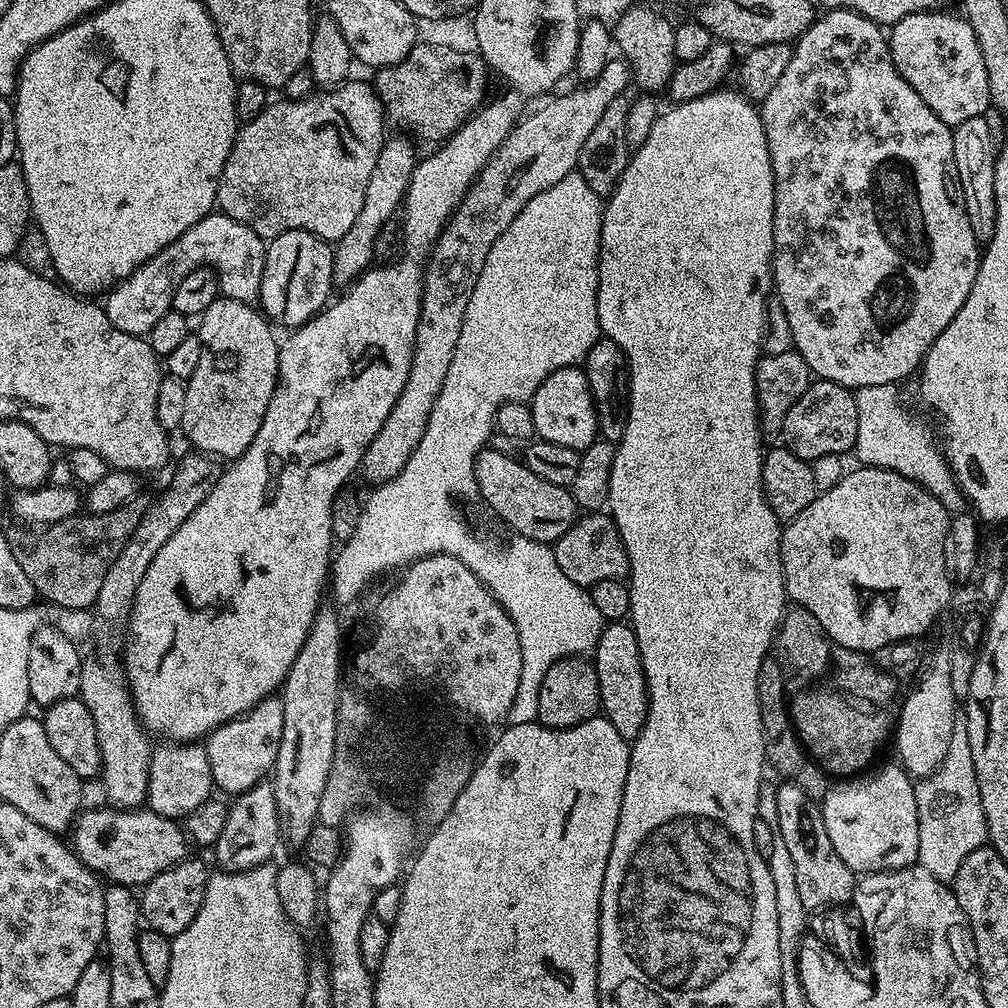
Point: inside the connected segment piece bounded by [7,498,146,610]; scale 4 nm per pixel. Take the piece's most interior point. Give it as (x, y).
(66, 561)

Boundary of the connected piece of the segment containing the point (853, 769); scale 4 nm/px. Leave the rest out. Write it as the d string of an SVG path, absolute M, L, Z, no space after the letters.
M837 647L832 654L834 662L840 661L838 674L828 680L824 686L802 694L798 700L808 708L808 716L796 716L794 704L794 718L800 728L799 738L807 751L816 758L828 753L836 754L839 758L821 759L821 767L831 777L852 778L871 767L870 760L887 738L888 720L886 708L891 704L898 687L897 681L883 672L878 666L869 663L862 664L859 653L850 652L848 648Z

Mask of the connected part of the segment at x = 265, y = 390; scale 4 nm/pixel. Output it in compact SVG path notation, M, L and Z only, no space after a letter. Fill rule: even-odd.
M221 295L204 311L198 324L201 361L198 362L198 370L194 370L186 382L186 411L182 413L180 428L188 435L197 453L213 458L221 456L224 462L231 462L248 449L250 442L254 442L262 420L266 418L266 408L270 406L270 398L276 389L280 344L278 336L276 340L272 333L273 325L253 305L231 300L225 295Z

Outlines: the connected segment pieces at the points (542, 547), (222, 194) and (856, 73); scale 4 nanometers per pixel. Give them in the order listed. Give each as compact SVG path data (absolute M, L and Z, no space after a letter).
M573 174L562 178L562 182L554 182L554 186L550 186L550 190L542 190L538 194L534 194L534 198L530 198L530 202L526 202L526 206L522 206L518 218L514 218L514 222L510 222L510 226L504 231L502 238L498 238L498 242L494 242L494 246L490 246L490 254L486 254L486 266L482 266L482 274L478 274L478 282L474 282L474 294L470 294L470 303L466 306L462 334L458 334L458 346L454 346L454 358L450 362L450 370L446 370L446 382L434 402L434 410L430 410L426 434L422 434L422 442L418 442L414 454L410 454L406 466L402 466L402 470L393 480L388 480L385 484L377 484L371 489L372 493L369 494L368 501L366 499L363 501L361 516L358 518L358 526L355 527L353 536L339 545L330 564L330 596L332 592L333 598L337 600L335 603L340 605L354 603L359 598L360 591L382 570L390 568L400 570L427 556L443 554L458 557L492 591L492 597L504 607L506 614L510 614L510 618L518 630L518 638L522 646L522 676L518 678L518 692L514 694L514 702L510 702L510 710L506 717L509 725L530 724L537 719L539 690L542 687L542 680L546 677L546 672L560 659L583 657L585 654L591 653L595 649L606 621L602 614L598 614L598 606L594 606L591 591L580 588L574 582L570 582L570 578L566 578L566 574L562 574L562 569L559 568L556 561L556 553L549 545L528 540L525 536L516 536L513 544L503 544L496 536L475 532L468 525L467 518L460 513L460 508L456 505L456 496L475 497L477 495L476 455L491 441L488 439L494 436L496 411L506 402L531 401L538 386L542 386L542 382L546 382L546 378L550 374L554 374L554 370L579 365L587 358L588 351L592 349L594 342L601 339L602 333L598 322L598 282L600 281L600 235L602 234L603 217L602 197L594 194L594 190L590 190L590 186L586 186L586 178Z
M349 79L338 88L320 90L304 100L280 98L247 121L237 131L230 158L216 191L216 203L225 216L234 218L265 242L286 230L306 230L318 238L337 242L354 226L366 200L366 186L382 150L386 113L371 83Z
M833 8L817 15L816 20L810 27L803 32L799 40L795 41L790 58L790 66L786 66L782 78L778 78L778 86L766 94L766 98L759 105L760 117L766 130L766 142L770 150L770 162L774 170L774 242L772 243L772 283L774 285L774 296L781 300L782 306L785 307L787 321L790 322L790 328L793 330L793 344L795 351L806 362L809 373L813 377L838 382L843 388L858 389L866 386L882 386L883 384L899 385L900 380L904 380L908 375L915 373L920 365L924 363L924 355L930 350L930 346L950 326L954 314L962 310L962 302L970 294L974 286L974 278L980 269L980 257L982 248L974 238L974 230L970 230L970 218L966 218L964 201L960 195L960 185L956 179L956 167L954 166L954 138L952 137L952 128L966 122L966 118L978 118L989 111L992 95L990 94L990 78L986 70L986 62L982 62L982 50L978 50L978 38L974 30L963 15L956 16L949 10L933 10L931 12L912 12L906 18L902 18L898 23L891 25L888 40L884 37L885 29L874 23L870 18L862 14L852 12L849 8Z

